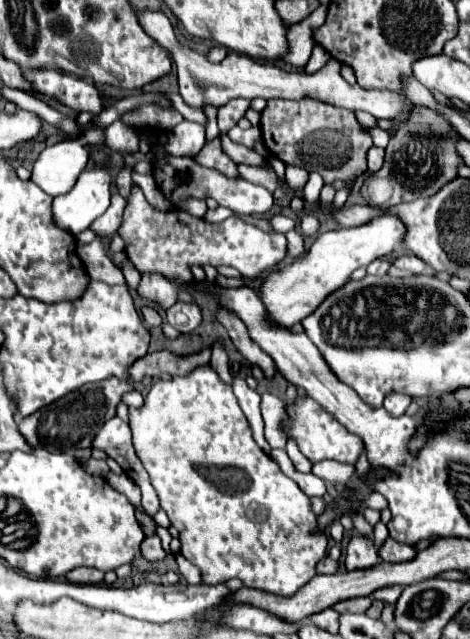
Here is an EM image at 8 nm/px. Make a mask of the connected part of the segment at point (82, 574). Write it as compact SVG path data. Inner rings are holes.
M77 568L65 574L65 578L75 584L101 584L103 576L105 574L101 570L93 570L93 568Z

